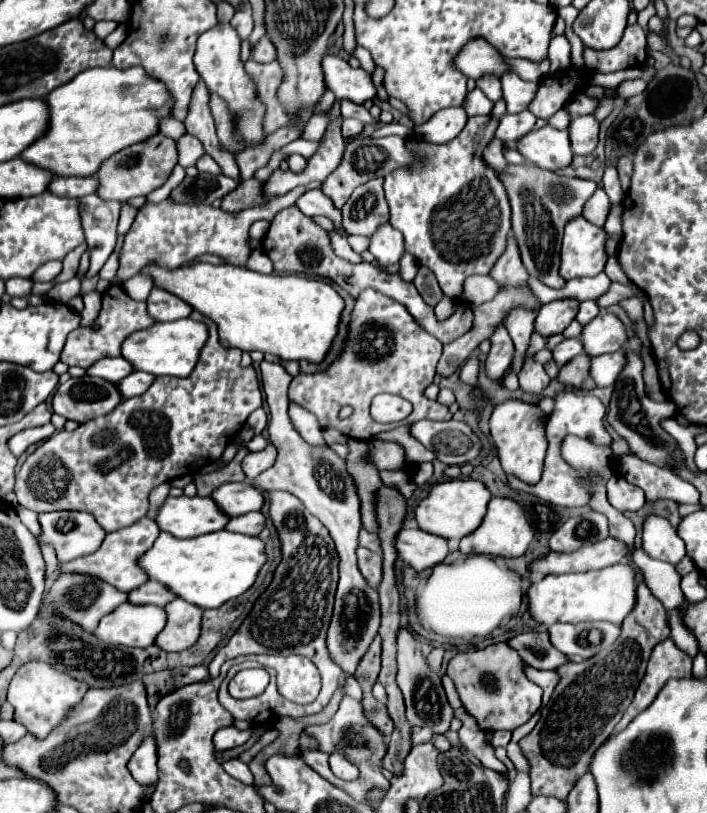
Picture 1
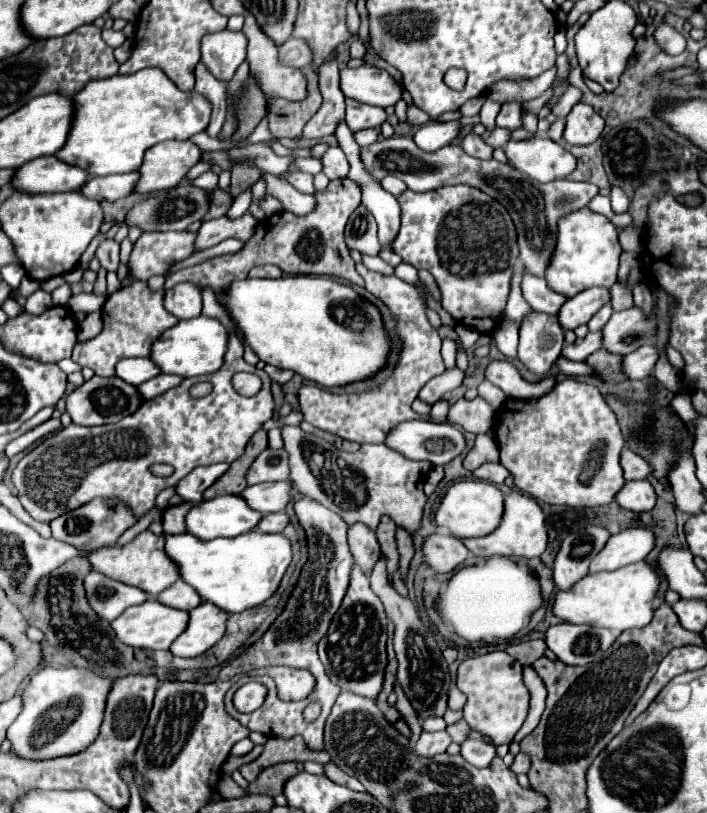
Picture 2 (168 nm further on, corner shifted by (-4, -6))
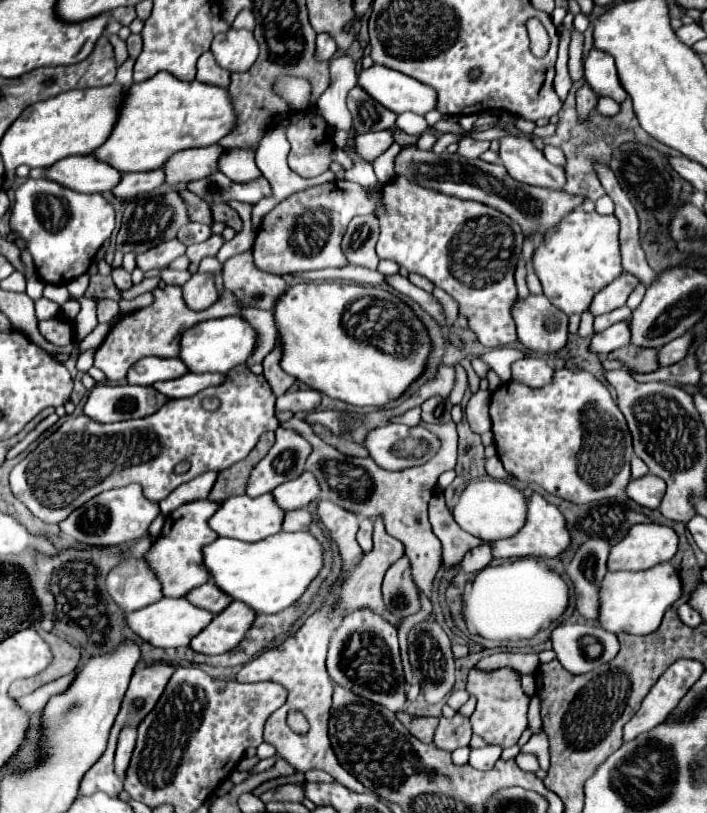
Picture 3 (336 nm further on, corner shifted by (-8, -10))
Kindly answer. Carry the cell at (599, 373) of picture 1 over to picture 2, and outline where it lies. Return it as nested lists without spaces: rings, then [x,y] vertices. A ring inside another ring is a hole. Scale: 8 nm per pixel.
[[[648,343],[624,357],[624,373],[628,379],[646,379],[658,361],[656,343]]]

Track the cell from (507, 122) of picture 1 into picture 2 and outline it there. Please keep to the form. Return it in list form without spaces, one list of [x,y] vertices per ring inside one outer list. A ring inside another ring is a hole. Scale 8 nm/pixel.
[[[496,127],[494,131],[484,131],[480,137],[482,137],[484,143],[488,143],[490,147],[504,147],[504,143],[510,139],[510,131]]]

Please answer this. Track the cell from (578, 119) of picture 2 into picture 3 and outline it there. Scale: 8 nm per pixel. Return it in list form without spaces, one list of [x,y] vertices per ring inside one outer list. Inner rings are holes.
[[[588,85],[580,87],[578,93],[576,93],[576,111],[578,111],[580,123],[588,121],[588,115],[590,115],[590,111],[594,107],[596,107],[596,95],[594,95],[594,91]]]

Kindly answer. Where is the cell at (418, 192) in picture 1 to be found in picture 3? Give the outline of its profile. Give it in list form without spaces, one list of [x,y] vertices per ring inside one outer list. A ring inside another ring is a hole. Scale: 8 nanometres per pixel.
[[[402,175],[384,185],[384,207],[386,211],[378,215],[378,257],[392,259],[410,273],[424,275],[444,289],[458,303],[460,315],[468,319],[482,345],[502,347],[514,343],[512,301],[518,297],[514,271],[524,241],[520,225],[494,207],[424,189]]]

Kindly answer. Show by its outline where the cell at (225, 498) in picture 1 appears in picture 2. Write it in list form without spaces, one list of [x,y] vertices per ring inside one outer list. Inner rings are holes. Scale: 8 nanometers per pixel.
[[[274,481],[274,483],[260,483],[246,487],[242,497],[250,503],[252,509],[260,513],[274,513],[284,511],[286,505],[292,501],[292,483],[290,481]]]

